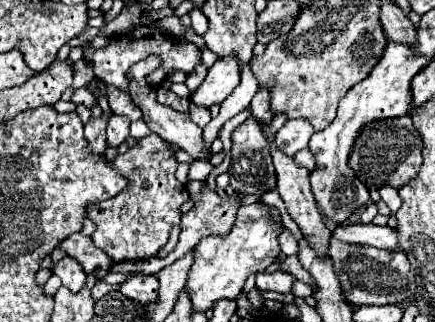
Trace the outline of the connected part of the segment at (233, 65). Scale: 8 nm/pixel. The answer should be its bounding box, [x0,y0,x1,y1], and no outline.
[189,58,237,108]

